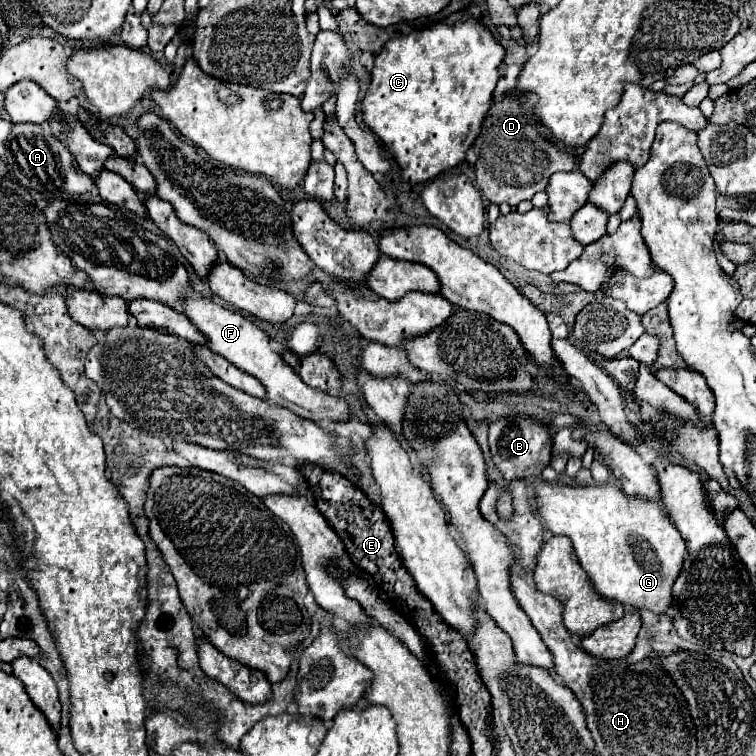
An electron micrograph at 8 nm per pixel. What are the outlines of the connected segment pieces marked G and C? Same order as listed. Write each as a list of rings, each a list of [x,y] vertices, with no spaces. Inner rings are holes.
[[[538,482],[534,492],[534,508],[546,528],[572,540],[574,552],[598,594],[638,610],[646,608],[656,614],[670,610],[672,584],[682,570],[686,546],[658,504],[650,504],[642,496],[626,496],[610,484],[570,486],[564,482]]]
[[[456,12],[428,30],[414,32],[408,40],[404,40],[404,36],[392,38],[382,48],[372,68],[370,88],[362,98],[362,118],[400,166],[400,178],[404,182],[418,184],[432,180],[440,172],[466,160],[466,152],[476,140],[492,104],[502,60],[504,48],[494,40],[492,32],[486,26],[478,26],[476,20],[464,12]]]

